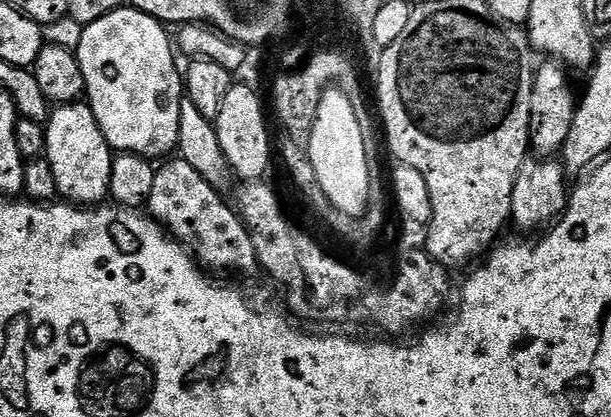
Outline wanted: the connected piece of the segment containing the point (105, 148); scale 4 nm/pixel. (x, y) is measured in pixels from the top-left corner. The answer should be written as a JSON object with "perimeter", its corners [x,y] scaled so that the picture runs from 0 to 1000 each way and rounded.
{"perimeter":[[[146,249],[97,252],[82,269],[80,295],[74,302],[70,374],[83,391],[95,465],[108,484],[152,496],[178,472],[182,391],[188,367],[180,357],[169,314],[162,314],[162,295]]]}

